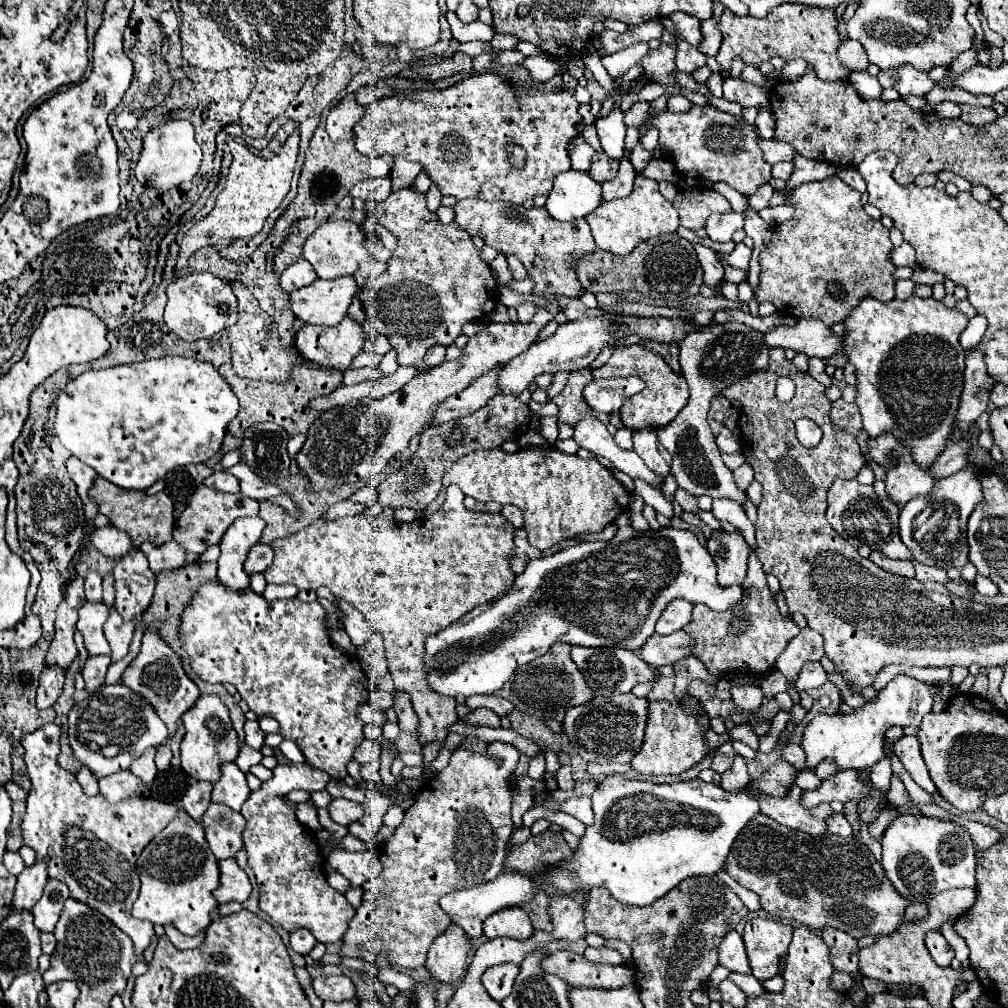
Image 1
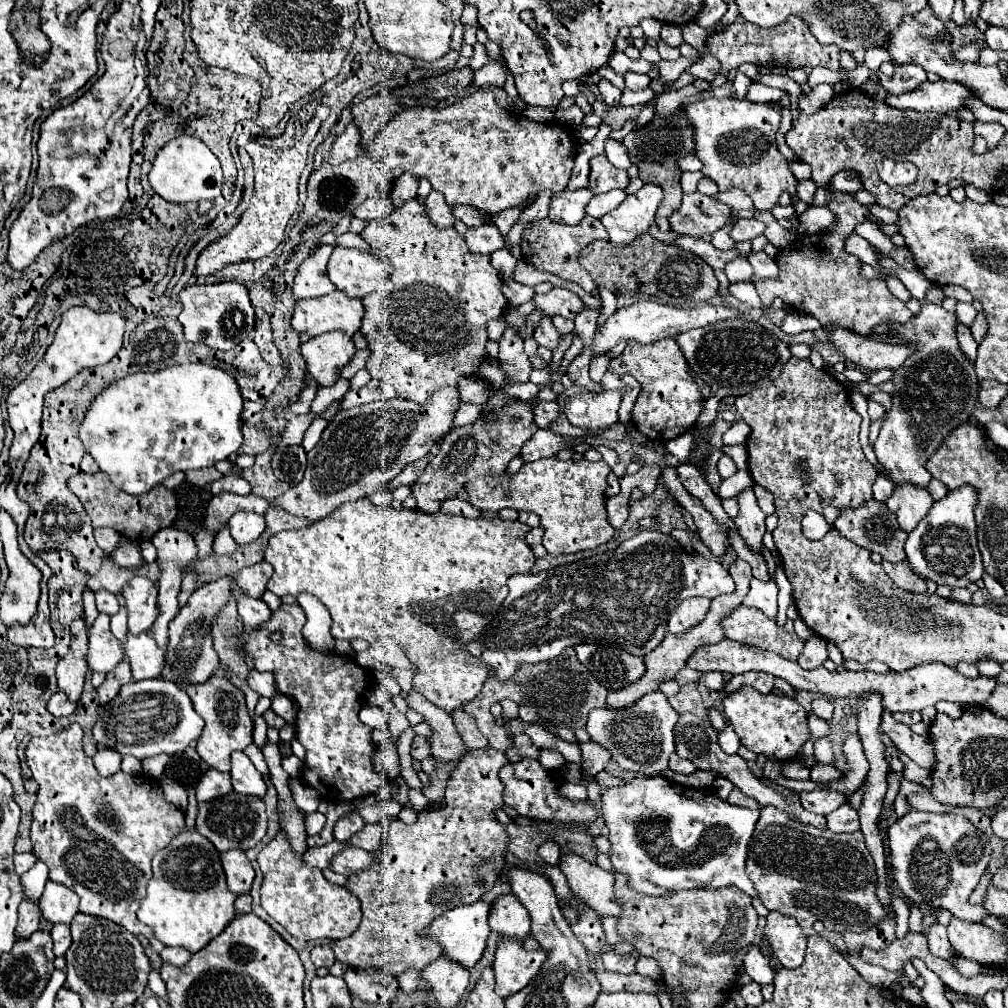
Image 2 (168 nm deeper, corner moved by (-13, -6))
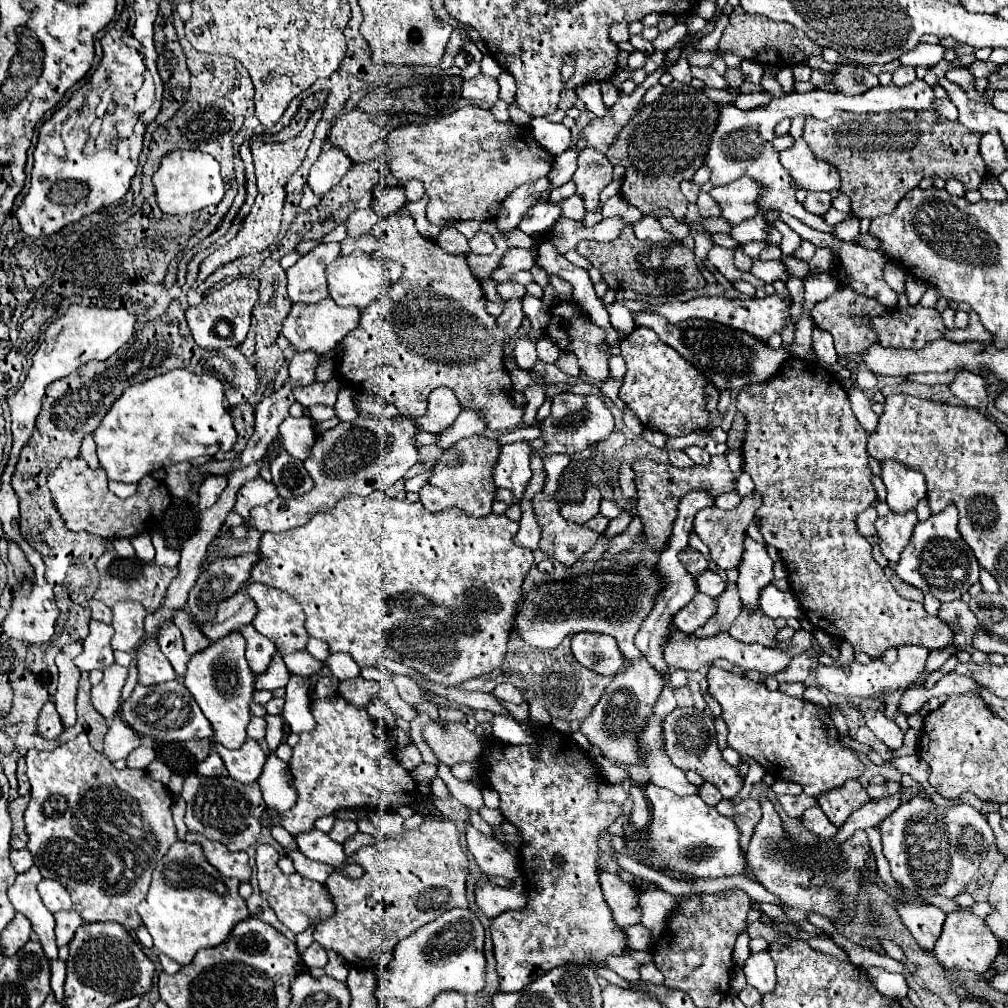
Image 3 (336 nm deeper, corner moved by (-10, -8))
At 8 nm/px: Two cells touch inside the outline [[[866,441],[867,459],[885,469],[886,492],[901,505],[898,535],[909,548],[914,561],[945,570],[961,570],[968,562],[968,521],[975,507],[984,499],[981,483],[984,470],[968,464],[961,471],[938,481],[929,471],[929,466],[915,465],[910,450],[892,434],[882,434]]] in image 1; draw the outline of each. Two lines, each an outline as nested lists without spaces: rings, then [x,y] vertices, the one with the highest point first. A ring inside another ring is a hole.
[[[890,433],[879,435],[877,438],[869,438],[867,441],[867,459],[881,465],[885,469],[886,479],[886,492],[898,505],[907,504],[907,502],[914,499],[917,495],[927,494],[937,479],[933,473],[929,471],[929,466],[915,465],[914,460],[911,458],[910,450],[903,446],[902,442],[898,442],[896,438]]]
[[[968,464],[961,471],[937,480],[929,493],[917,495],[901,505],[898,535],[909,548],[914,561],[945,570],[961,570],[965,566],[969,551],[968,521],[975,507],[984,499],[981,483],[983,472],[981,467]]]

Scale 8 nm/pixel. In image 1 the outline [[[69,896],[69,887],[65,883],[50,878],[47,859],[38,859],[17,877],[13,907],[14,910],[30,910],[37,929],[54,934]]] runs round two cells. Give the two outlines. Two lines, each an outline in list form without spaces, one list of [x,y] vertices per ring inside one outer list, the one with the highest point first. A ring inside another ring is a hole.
[[[38,859],[19,874],[14,888],[14,910],[30,910],[41,899],[50,875],[47,859]]]
[[[49,878],[43,896],[30,909],[34,917],[34,925],[42,933],[54,934],[57,922],[59,922],[61,910],[70,896],[69,887],[58,879]]]

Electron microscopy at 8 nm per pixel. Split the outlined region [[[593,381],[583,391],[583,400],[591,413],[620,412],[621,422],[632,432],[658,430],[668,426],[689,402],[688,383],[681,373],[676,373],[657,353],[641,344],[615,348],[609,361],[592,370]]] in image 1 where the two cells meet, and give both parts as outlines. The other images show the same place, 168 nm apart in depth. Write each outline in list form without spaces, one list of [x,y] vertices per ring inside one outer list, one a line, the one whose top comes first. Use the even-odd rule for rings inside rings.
[[[641,344],[615,348],[609,361],[603,367],[592,370],[592,375],[594,378],[637,376],[645,382],[644,391],[633,395],[620,409],[622,425],[632,432],[658,430],[660,427],[668,426],[668,423],[672,423],[689,402],[690,393],[685,377],[673,371],[660,354],[647,350]]]
[[[637,376],[596,377],[584,387],[582,394],[591,413],[610,414],[620,412],[623,403],[645,387],[645,382]]]

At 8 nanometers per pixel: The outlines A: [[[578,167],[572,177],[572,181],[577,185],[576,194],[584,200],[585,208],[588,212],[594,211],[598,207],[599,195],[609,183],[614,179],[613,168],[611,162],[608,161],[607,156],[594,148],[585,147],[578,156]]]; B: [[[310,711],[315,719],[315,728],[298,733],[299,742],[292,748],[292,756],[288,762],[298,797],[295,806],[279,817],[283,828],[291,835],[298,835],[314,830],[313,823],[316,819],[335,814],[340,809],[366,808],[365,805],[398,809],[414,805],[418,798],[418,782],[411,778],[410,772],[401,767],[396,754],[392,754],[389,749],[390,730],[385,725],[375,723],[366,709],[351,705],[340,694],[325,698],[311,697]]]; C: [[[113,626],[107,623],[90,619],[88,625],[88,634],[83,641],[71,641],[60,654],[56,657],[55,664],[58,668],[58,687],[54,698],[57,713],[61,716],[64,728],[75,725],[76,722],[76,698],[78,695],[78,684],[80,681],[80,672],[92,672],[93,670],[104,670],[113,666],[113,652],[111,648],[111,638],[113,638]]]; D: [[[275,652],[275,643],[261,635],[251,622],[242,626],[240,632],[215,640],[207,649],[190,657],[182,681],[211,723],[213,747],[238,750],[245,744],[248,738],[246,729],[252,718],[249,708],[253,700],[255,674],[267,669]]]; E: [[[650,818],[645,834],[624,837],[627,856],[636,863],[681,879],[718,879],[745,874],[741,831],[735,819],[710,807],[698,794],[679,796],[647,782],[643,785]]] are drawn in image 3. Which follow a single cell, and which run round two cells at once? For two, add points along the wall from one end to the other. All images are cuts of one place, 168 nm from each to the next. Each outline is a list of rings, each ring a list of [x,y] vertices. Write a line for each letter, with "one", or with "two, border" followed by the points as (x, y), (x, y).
A: one
B: one
C: two, border (82, 641), (80, 652), (73, 660), (74, 665), (80, 671)
D: two, border (240, 631), (245, 641), (245, 660), (254, 674)
E: one

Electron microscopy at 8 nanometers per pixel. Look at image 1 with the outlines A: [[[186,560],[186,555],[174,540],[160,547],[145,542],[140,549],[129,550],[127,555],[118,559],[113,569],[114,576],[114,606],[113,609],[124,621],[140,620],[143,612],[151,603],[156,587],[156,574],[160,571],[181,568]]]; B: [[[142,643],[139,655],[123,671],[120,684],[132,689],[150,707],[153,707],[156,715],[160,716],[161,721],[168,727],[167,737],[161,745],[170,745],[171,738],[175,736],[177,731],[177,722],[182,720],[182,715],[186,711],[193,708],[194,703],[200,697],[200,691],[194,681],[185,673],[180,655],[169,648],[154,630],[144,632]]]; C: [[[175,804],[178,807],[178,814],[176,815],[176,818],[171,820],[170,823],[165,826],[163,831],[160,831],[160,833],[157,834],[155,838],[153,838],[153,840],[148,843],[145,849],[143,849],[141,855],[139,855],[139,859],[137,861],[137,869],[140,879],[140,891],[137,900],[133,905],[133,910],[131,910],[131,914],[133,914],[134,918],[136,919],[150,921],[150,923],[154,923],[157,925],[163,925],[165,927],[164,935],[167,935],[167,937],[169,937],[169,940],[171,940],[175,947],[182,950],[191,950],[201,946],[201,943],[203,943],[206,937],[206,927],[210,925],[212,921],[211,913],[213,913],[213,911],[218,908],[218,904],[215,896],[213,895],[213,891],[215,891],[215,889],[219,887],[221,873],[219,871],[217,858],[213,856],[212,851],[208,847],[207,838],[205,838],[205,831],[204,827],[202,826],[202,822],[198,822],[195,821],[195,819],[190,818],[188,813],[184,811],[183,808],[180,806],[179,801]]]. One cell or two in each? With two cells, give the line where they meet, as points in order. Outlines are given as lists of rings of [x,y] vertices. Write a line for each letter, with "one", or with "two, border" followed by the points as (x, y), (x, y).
A: two, border (140, 549), (149, 567), (156, 573)
B: one
C: two, border (163, 925), (173, 925), (183, 934), (189, 936), (205, 930)

